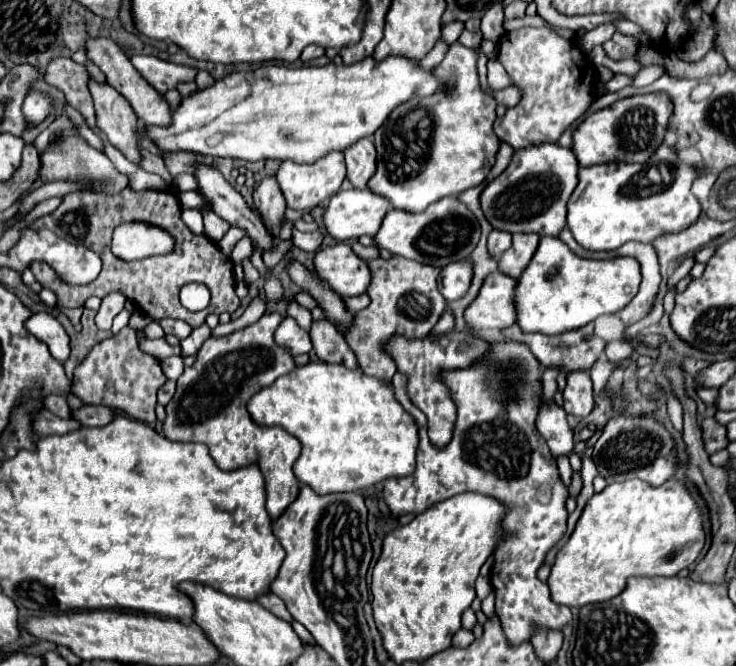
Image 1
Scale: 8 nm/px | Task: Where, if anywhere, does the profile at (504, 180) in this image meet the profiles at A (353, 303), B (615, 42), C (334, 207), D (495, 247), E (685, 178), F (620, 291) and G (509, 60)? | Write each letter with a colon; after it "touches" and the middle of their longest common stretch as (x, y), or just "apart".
A: apart
B: apart
C: apart
D: touches (503, 230)
E: touches (569, 197)
F: touches (550, 235)
G: touches (535, 144)

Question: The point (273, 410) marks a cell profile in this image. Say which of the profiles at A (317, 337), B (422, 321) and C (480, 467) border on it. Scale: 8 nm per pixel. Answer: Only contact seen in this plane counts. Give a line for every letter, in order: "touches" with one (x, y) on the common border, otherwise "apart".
A: touches (339, 364)
B: touches (373, 376)
C: touches (417, 434)

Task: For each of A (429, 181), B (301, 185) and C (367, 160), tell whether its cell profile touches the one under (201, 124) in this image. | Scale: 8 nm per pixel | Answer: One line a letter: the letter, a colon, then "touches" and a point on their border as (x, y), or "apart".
A: touches (410, 99)
B: touches (311, 162)
C: touches (357, 141)

